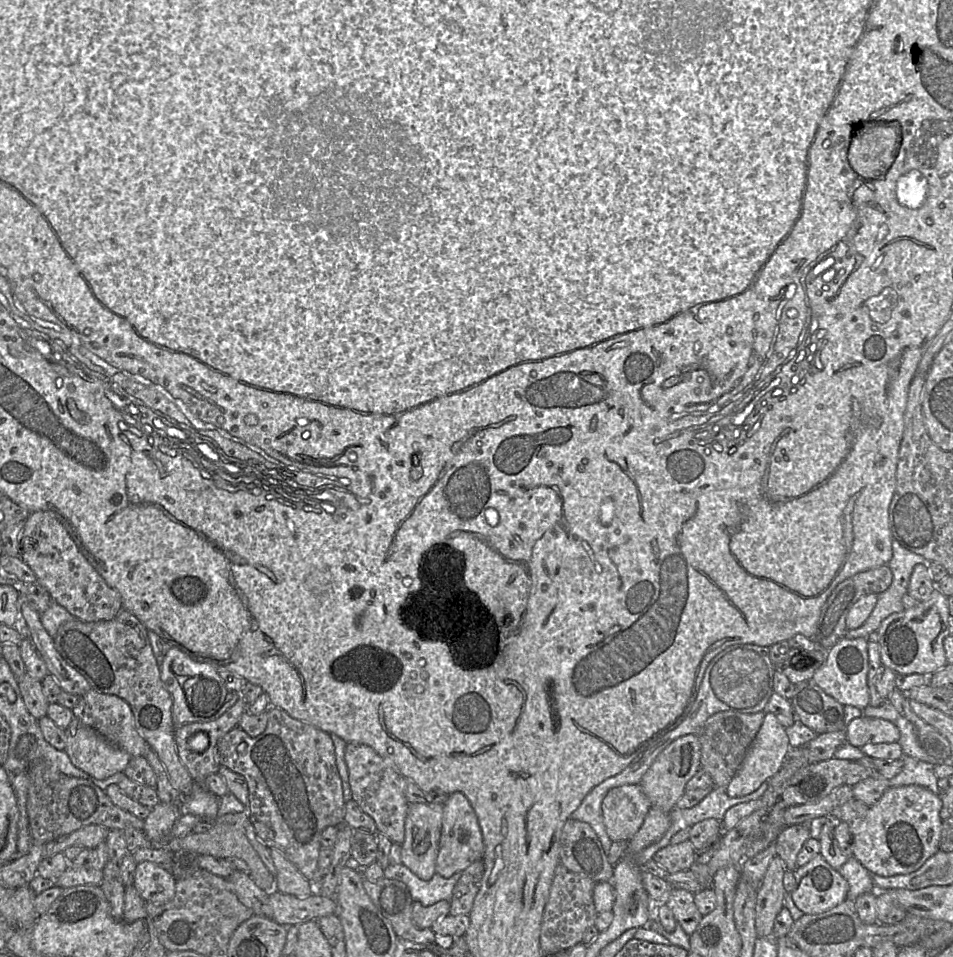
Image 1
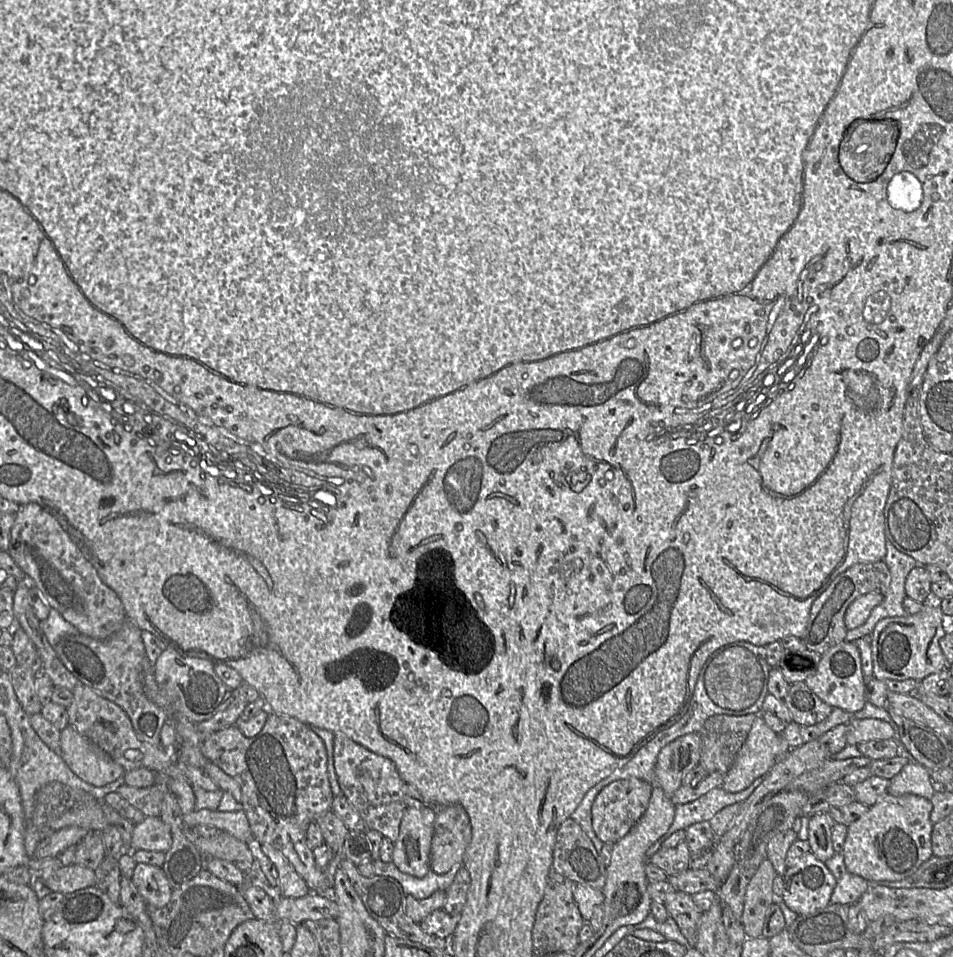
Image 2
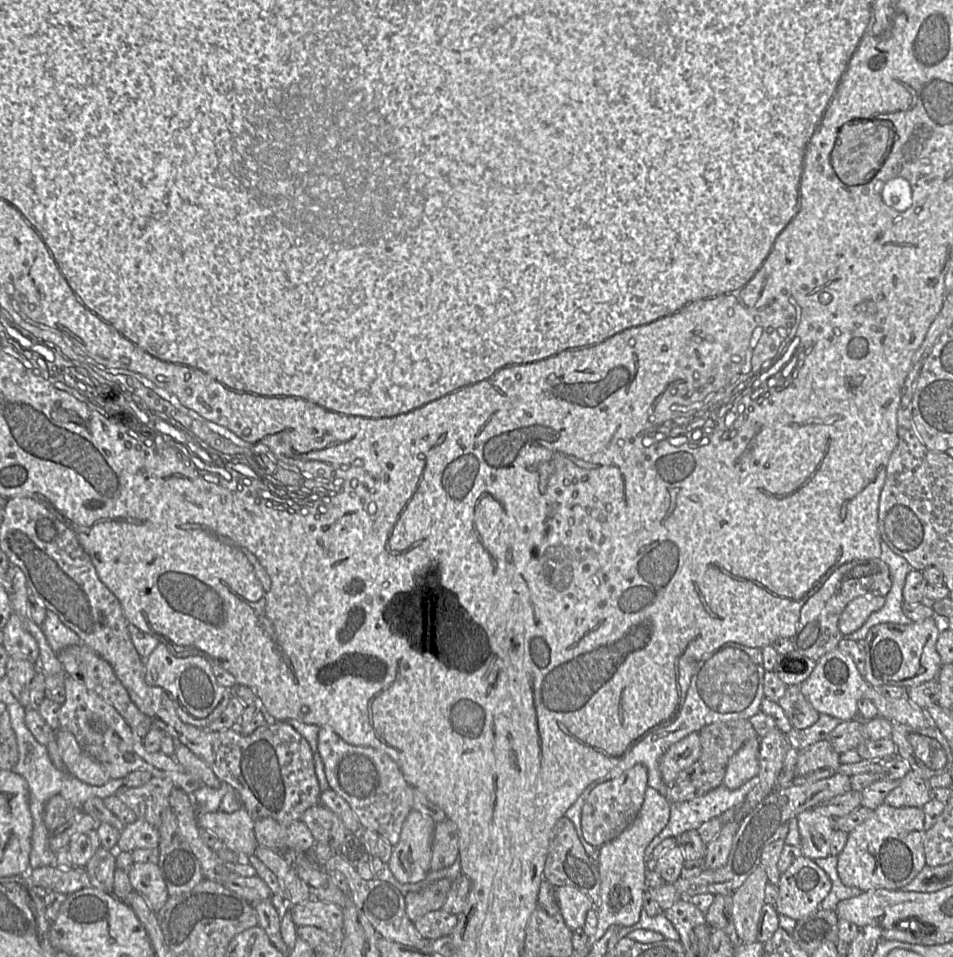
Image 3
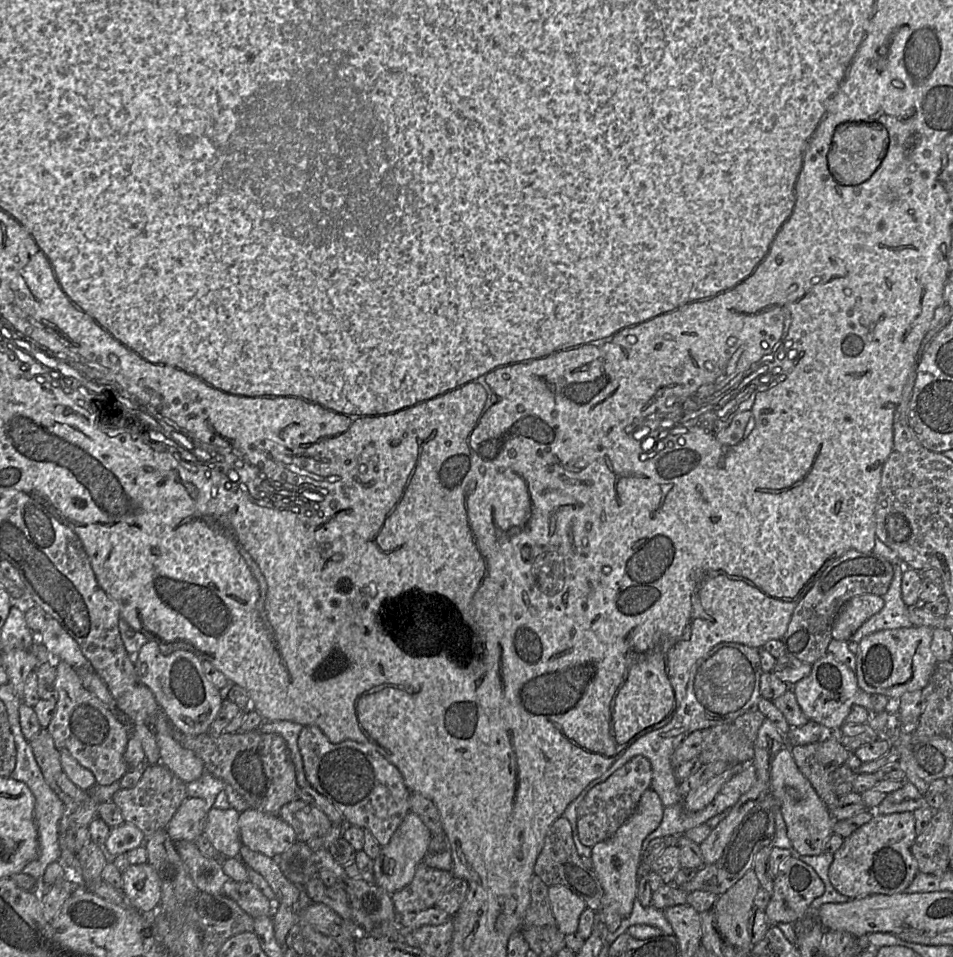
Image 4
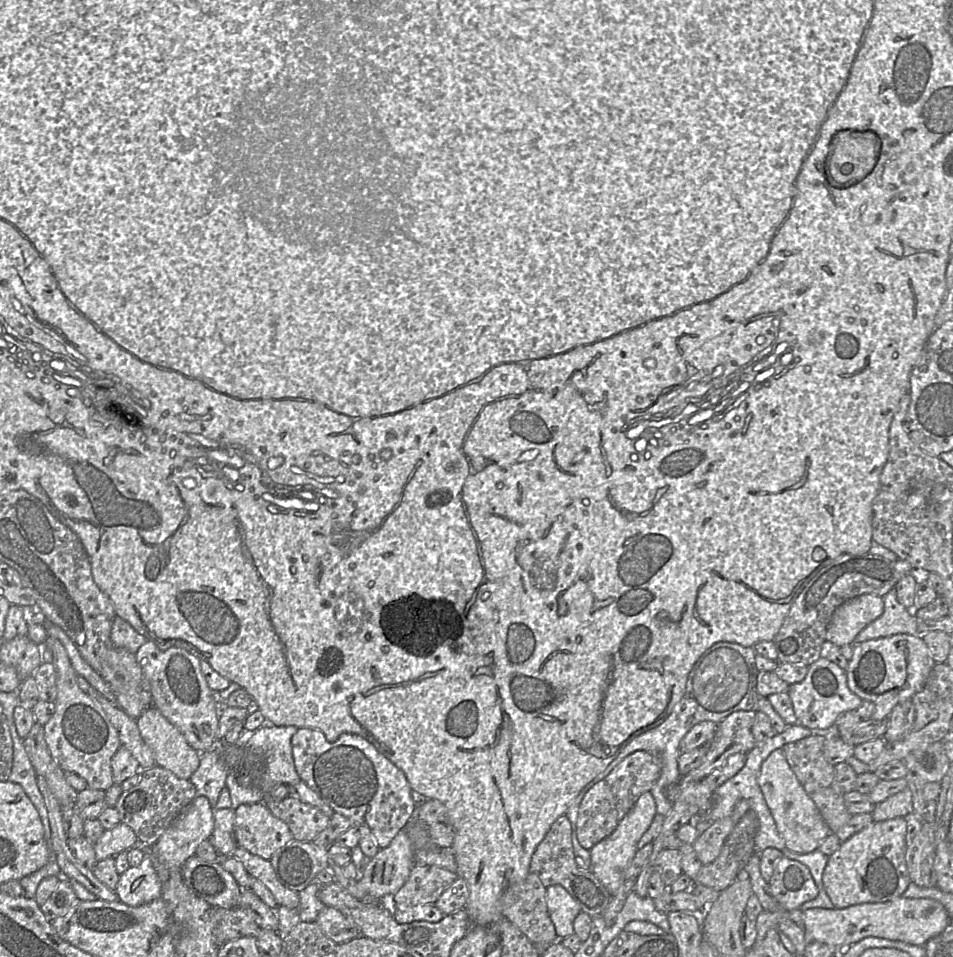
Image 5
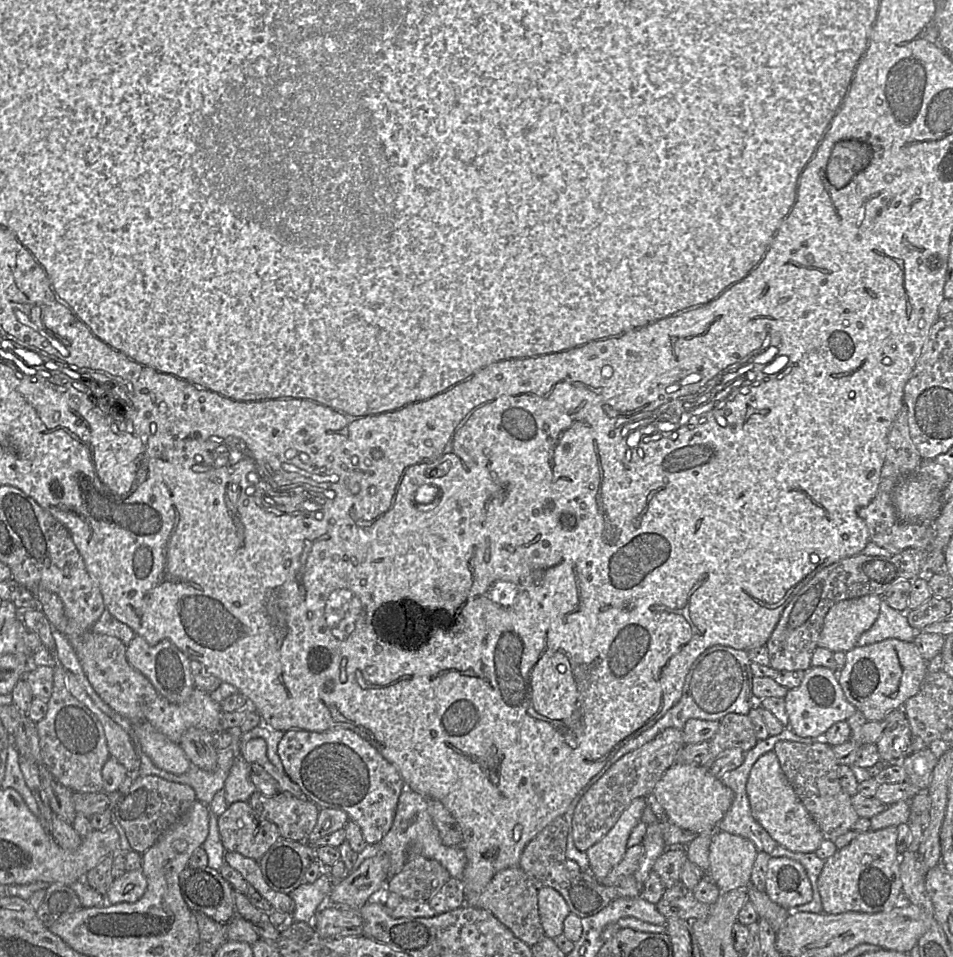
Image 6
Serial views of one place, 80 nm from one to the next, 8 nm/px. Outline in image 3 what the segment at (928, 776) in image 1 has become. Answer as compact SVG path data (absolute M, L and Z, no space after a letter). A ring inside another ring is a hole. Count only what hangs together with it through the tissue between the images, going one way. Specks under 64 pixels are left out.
M909 770L899 781L898 786L887 794L884 803L895 808L922 808L929 800L928 781Z

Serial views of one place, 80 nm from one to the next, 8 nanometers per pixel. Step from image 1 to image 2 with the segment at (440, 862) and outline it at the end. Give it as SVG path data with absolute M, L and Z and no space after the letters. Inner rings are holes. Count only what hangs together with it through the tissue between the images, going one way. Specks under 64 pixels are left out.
M461 805L440 809L434 822L430 869L436 874L445 874L453 865L463 864L471 837L469 816Z

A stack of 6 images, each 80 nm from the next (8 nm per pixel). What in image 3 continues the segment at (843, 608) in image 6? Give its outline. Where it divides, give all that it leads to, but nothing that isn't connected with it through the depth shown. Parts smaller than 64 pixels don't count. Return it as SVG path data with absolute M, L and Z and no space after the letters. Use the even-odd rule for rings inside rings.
M864 595L850 601L840 615L838 627L843 636L849 635L862 627L872 613L881 609L885 597Z

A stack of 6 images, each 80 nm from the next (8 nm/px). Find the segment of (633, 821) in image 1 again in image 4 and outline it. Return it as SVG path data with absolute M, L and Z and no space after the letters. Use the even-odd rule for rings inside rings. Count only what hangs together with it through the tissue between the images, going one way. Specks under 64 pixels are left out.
M635 756L604 782L593 786L577 809L577 830L581 843L592 848L610 838L635 811L645 790L650 788L652 768L644 756Z

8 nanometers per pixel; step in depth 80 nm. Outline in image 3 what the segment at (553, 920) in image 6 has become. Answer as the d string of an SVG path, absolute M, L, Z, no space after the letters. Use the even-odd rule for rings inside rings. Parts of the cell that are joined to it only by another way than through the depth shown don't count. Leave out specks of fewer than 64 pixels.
M570 886L555 887L555 897L566 925L573 932L583 928L588 911L594 908L591 898Z

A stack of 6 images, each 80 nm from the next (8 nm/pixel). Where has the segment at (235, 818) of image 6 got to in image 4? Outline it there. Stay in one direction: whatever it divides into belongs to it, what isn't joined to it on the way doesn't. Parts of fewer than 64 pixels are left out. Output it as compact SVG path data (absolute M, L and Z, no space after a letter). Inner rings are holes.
M254 808L240 812L238 827L242 845L270 858L298 842L290 825L278 816Z

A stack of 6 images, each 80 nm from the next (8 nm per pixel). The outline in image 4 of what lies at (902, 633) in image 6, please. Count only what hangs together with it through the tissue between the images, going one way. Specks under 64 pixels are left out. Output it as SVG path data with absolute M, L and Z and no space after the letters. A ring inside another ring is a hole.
M885 554L883 557L891 562L894 568L889 590L882 596L884 607L855 632L850 639L853 642L859 643L864 637L881 630L913 627L909 618L908 607L904 603L901 593L905 564L899 556L898 559L893 558L890 554Z

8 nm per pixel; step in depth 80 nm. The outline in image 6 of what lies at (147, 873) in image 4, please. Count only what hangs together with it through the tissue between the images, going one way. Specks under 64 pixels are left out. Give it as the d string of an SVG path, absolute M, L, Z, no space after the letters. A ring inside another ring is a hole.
M141 868L126 871L115 878L105 896L109 904L135 903L144 895L146 888L147 880Z

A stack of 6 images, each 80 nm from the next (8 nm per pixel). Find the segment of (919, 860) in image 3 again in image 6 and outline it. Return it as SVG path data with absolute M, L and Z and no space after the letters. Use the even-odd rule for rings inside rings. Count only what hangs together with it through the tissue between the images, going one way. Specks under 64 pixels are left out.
M895 826L876 831L869 829L825 860L817 882L822 912L877 913L892 909L900 901L907 901L900 879L901 854L897 851L897 835Z

